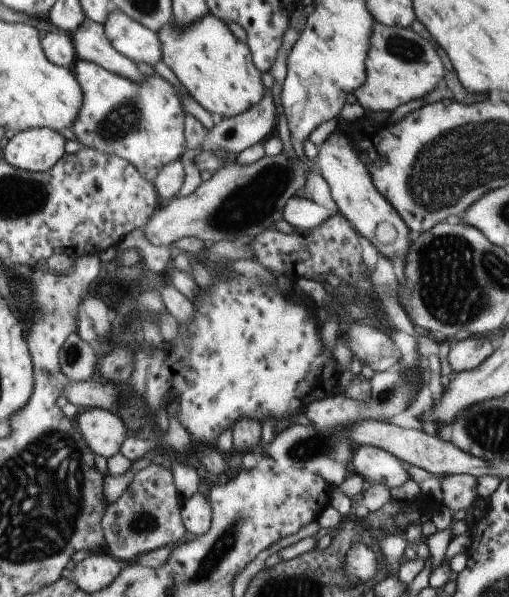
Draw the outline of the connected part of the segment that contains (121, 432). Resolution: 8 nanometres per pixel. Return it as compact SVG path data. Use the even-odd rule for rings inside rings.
M89 408L79 412L75 423L85 445L94 455L107 460L119 452L126 435L121 417L101 408Z

